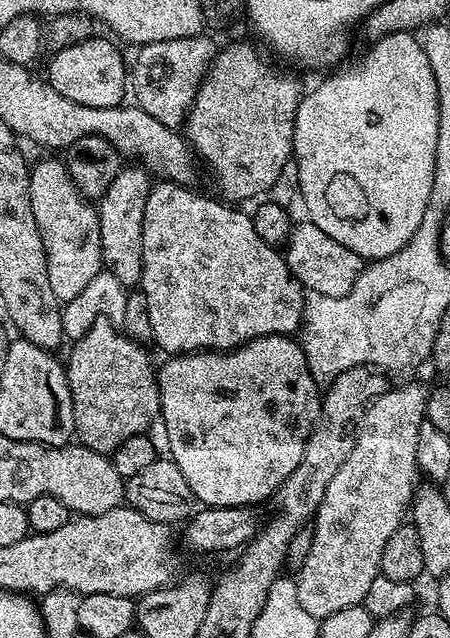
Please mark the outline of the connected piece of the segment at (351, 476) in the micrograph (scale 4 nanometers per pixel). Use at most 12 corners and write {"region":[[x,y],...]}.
{"region":[[428,388],[367,406],[297,571],[317,620],[360,606],[417,486]]}

